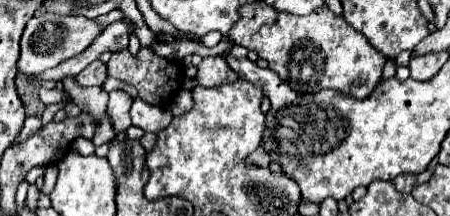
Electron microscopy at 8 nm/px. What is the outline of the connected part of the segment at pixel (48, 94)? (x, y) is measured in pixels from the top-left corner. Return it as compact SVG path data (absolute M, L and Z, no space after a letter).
M41 87L39 97L45 105L51 105L64 100L69 100L67 93L64 90L58 90L57 88L47 89Z

